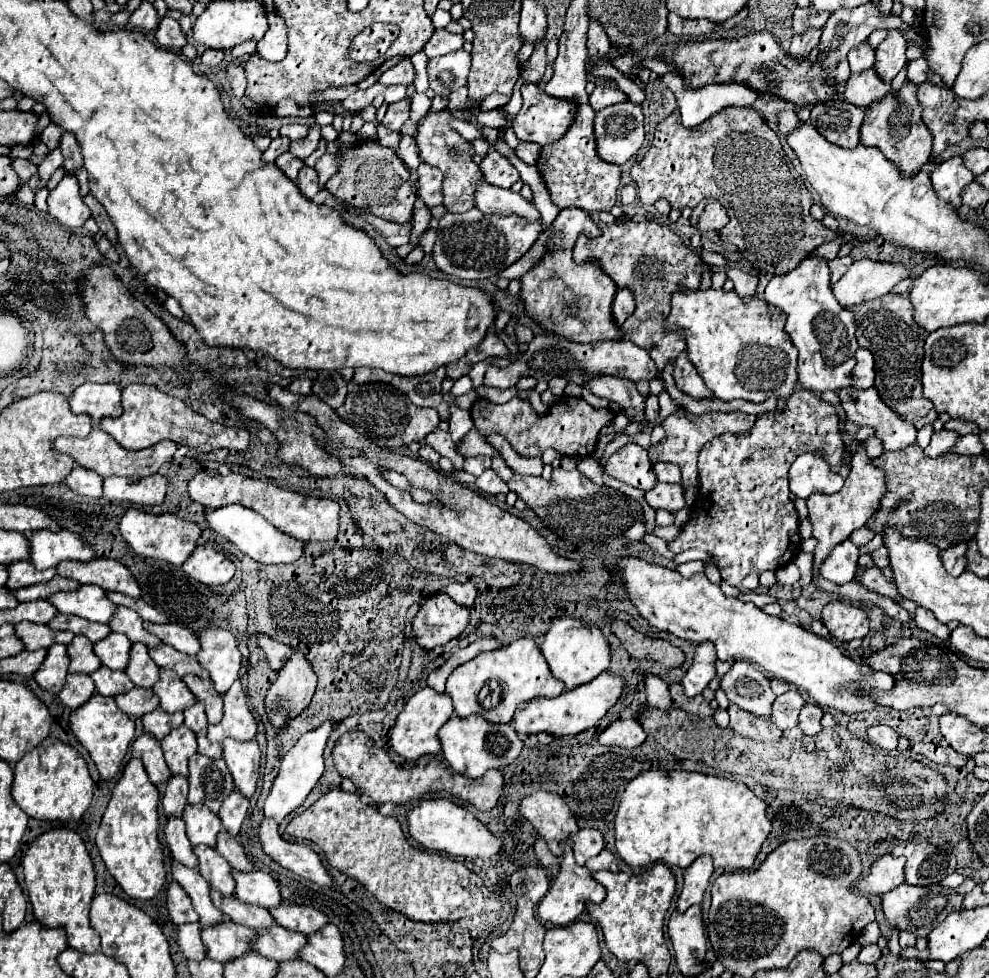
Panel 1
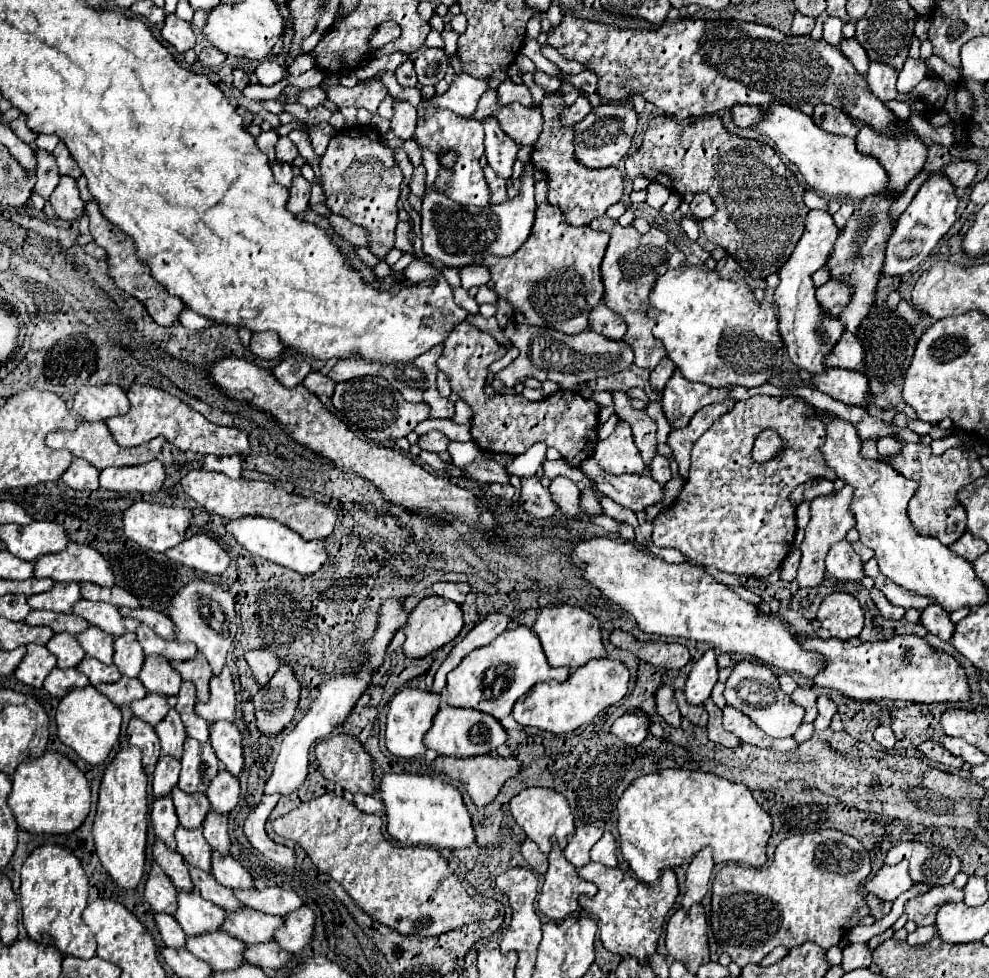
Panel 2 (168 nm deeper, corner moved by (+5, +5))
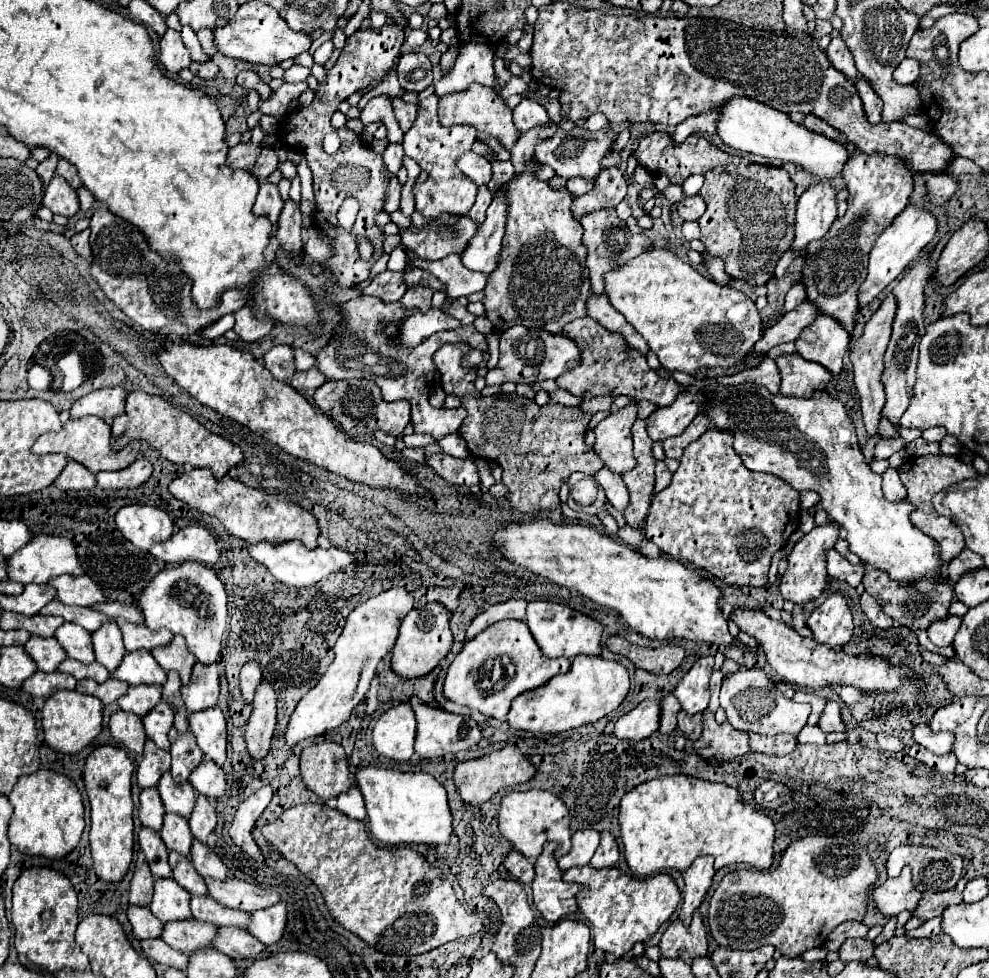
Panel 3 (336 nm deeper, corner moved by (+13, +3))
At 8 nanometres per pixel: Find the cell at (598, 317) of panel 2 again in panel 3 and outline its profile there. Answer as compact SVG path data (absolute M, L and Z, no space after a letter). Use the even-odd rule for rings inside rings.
M584 316L580 320L574 320L562 328L562 334L570 340L574 340L580 348L580 364L568 372L564 372L556 384L564 390L568 390L572 396L578 398L594 398L594 396L630 396L634 400L648 400L656 406L670 406L680 392L696 390L694 384L678 384L672 376L658 376L648 364L644 354L638 350L628 348L626 340L616 334L602 328L596 320L590 316Z

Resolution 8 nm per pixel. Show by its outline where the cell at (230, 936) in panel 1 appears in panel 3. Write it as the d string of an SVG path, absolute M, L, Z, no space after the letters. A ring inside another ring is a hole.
M156 878L150 910L164 924L172 920L188 920L192 918L190 894L174 878Z

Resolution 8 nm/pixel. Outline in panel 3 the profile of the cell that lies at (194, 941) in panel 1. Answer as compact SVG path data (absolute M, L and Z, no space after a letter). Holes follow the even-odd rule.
M128 906L128 920L138 940L160 938L162 934L162 922L150 912L148 906Z

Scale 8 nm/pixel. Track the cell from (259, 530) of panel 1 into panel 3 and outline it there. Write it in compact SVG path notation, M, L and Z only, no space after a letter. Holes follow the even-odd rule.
M292 540L292 542L284 542L278 546L272 546L268 542L260 542L260 544L248 544L248 552L254 560L258 560L260 564L264 564L268 568L268 572L282 584L288 586L312 586L320 580L324 580L328 574L332 572L344 572L348 576L356 576L358 572L358 560L354 554L344 552L340 548L316 548L316 550L308 550L302 542Z

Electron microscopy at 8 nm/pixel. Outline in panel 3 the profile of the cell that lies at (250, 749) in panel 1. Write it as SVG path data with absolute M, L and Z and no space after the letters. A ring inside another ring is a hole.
M214 706L210 710L194 712L188 716L188 724L204 756L222 766L226 760L226 720L222 710Z

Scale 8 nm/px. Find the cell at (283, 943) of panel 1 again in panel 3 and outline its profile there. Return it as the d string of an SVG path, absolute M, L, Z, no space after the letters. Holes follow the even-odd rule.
M192 896L190 900L190 910L192 916L196 920L202 922L210 922L214 926L238 926L238 928L246 928L250 916L242 910L232 910L226 908L222 904L218 904L216 900L212 900L210 896Z

